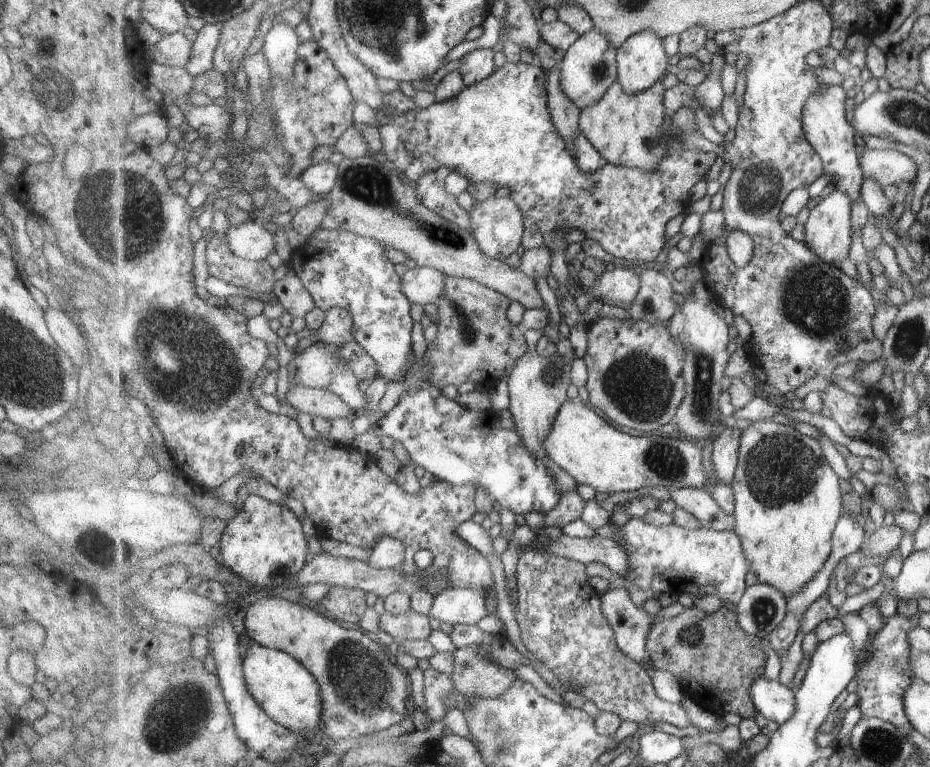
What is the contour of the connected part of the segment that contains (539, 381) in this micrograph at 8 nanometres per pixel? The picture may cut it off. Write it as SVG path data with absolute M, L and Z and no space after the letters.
M531 350L519 360L517 368L513 369L513 374L508 378L507 383L509 388L508 410L515 421L515 430L523 438L523 444L531 450L531 454L535 454L535 458L539 462L545 462L553 470L553 476L557 482L557 492L561 496L573 487L576 487L577 490L577 480L563 470L545 448L545 440L553 430L553 423L559 410L569 400L567 390L571 386L571 364L556 352L547 357L541 356L537 350Z

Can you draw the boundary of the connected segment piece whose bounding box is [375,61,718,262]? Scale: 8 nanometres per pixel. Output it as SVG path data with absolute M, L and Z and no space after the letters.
M507 61L479 84L466 86L455 98L435 102L427 108L413 102L399 89L385 93L385 102L393 106L395 112L391 116L381 110L375 112L379 120L377 130L385 142L386 158L403 170L411 182L417 182L427 172L445 167L469 182L489 182L497 188L509 188L513 200L523 211L525 232L522 247L525 250L545 246L547 232L578 228L583 230L586 238L597 242L615 258L644 262L657 260L669 240L667 224L675 216L685 214L692 203L690 196L693 186L701 180L706 181L718 154L707 154L701 150L688 153L681 149L649 172L607 163L595 174L587 174L579 168L578 160L569 152L567 142L557 134L557 126L553 124L553 116L549 112L547 86L547 74L536 62L524 64L521 61Z

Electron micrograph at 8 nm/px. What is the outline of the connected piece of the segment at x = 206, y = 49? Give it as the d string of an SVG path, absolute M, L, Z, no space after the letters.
M205 24L194 40L193 56L185 70L193 76L193 80L215 68L215 49L221 40L222 24Z

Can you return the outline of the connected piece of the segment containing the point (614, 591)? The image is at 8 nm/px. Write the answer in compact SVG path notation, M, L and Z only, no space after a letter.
M619 580L615 581L611 590L602 596L602 602L603 612L605 612L607 620L609 620L609 624L614 628L613 632L615 634L615 640L617 640L617 646L625 652L626 656L642 664L643 668L647 668L647 672L657 672L655 662L653 662L653 658L651 658L651 652L647 650L649 632L651 632L653 624L655 624L659 618L662 620L663 618L675 617L679 613L682 613L685 608L678 602L674 602L666 607L662 607L655 614L649 614L649 612L635 606L635 602L631 600L631 594L620 584Z

